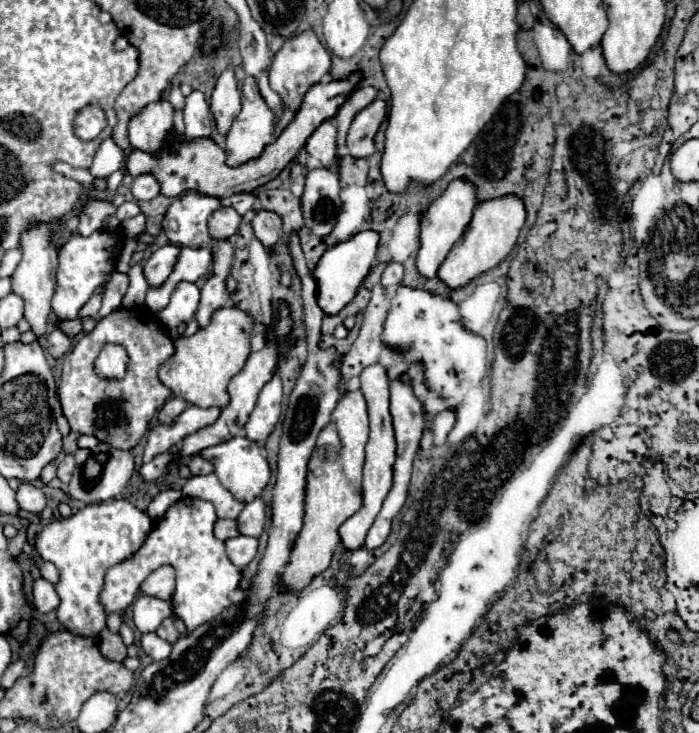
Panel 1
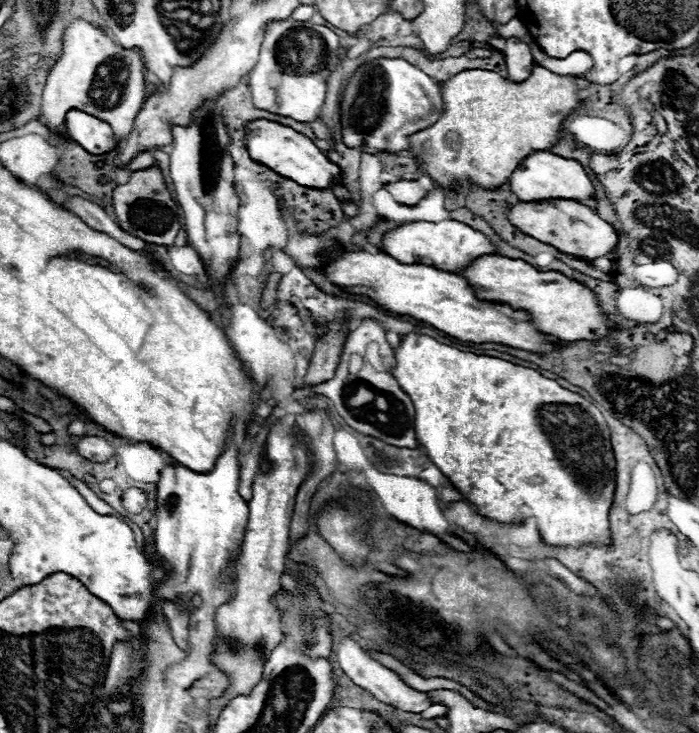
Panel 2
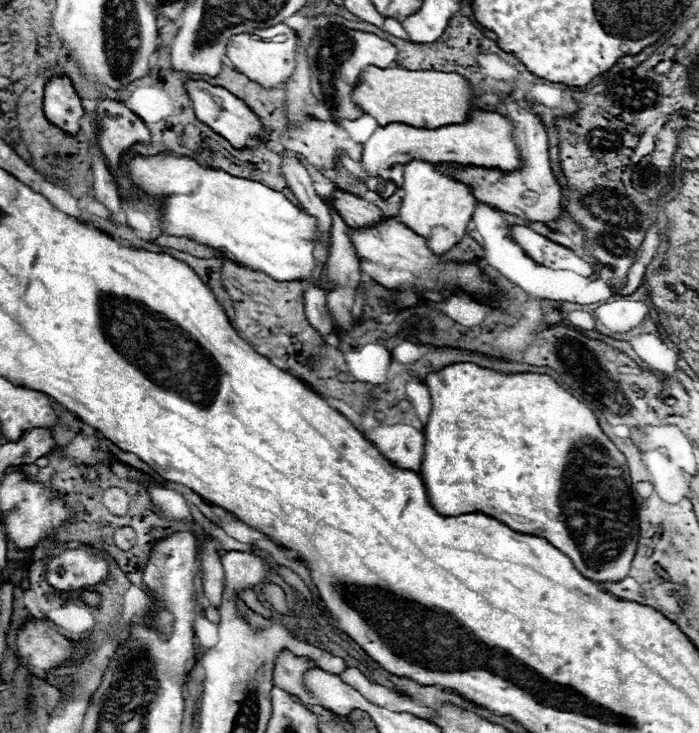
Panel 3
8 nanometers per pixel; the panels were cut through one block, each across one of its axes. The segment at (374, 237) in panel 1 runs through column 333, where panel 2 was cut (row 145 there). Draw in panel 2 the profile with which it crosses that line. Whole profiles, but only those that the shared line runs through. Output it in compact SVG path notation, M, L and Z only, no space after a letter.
M254 120L246 126L246 148L252 160L272 168L274 172L282 174L284 178L290 178L298 182L300 186L314 186L316 190L328 190L334 188L334 182L344 182L342 170L328 160L328 156L314 146L306 136L298 134L296 130L282 126L278 122L268 120Z

